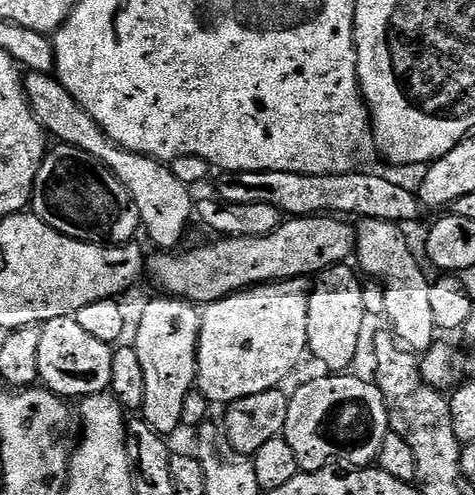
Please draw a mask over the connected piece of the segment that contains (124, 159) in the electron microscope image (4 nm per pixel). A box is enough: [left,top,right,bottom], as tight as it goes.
[25,72,193,249]

